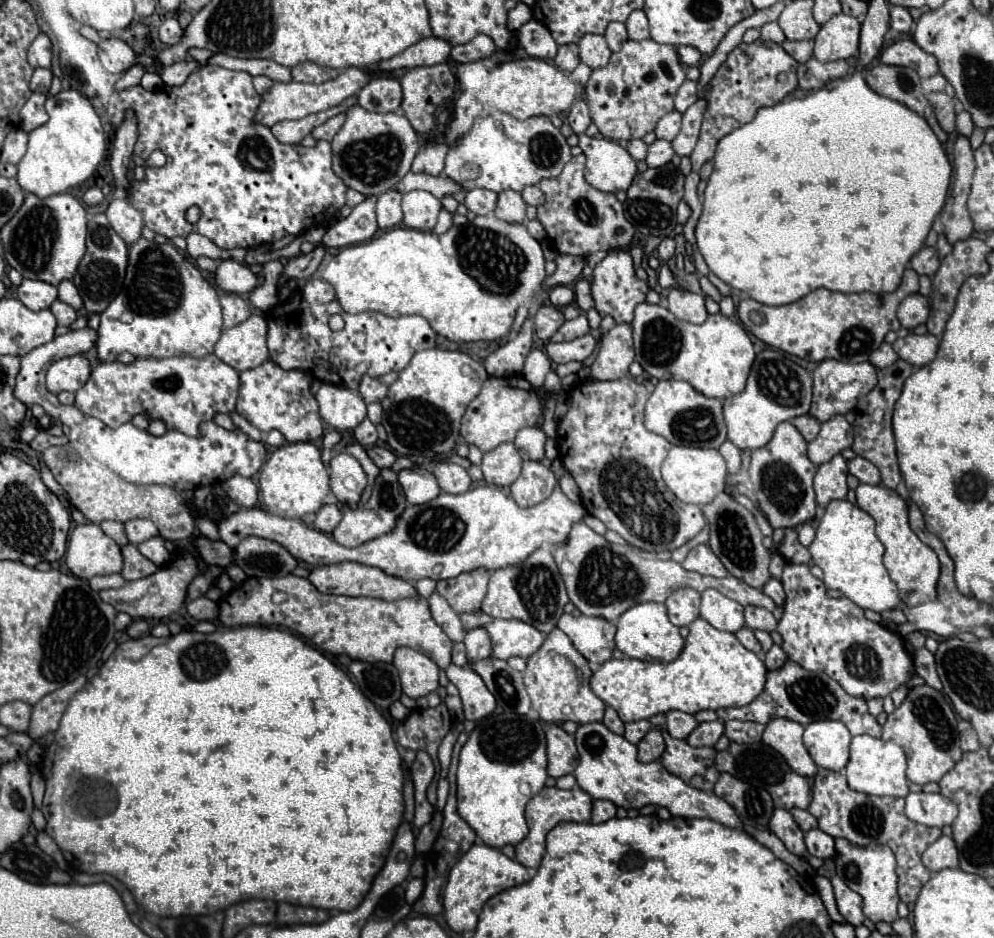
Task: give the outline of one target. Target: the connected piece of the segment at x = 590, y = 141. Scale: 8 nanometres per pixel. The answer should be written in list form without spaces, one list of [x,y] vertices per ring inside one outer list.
[[[579,134],[579,146],[583,150],[583,154],[587,156],[587,164],[585,164],[585,180],[601,190],[601,192],[619,192],[619,190],[627,190],[633,182],[633,178],[637,176],[637,164],[635,160],[631,158],[631,154],[619,146],[617,142],[609,140],[609,138],[603,138],[603,136],[597,136],[597,138],[589,138],[587,134]]]

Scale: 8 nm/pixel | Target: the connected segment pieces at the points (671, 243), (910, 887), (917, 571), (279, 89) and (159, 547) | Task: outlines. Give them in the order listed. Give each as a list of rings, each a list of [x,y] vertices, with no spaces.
[[[665,238],[665,240],[657,246],[657,254],[659,254],[659,258],[661,258],[663,262],[667,262],[669,258],[673,258],[673,254],[675,254],[675,240],[673,240],[673,238]]]
[[[821,768],[815,776],[813,800],[809,804],[809,812],[817,818],[819,828],[833,838],[845,838],[857,846],[869,846],[871,842],[889,846],[897,856],[899,898],[905,904],[911,904],[917,900],[923,884],[931,878],[931,872],[921,862],[921,854],[941,836],[941,830],[911,822],[903,810],[905,810],[903,798],[867,796],[851,790],[843,772],[831,772]]]
[[[859,484],[855,492],[857,492],[857,506],[861,510],[865,510],[867,514],[871,514],[877,522],[877,538],[885,546],[883,564],[885,564],[891,580],[899,588],[901,602],[915,606],[915,604],[921,604],[921,602],[937,600],[935,586],[937,586],[939,570],[941,570],[939,560],[937,560],[937,554],[929,546],[925,546],[917,538],[917,534],[909,528],[907,502],[895,490],[889,490],[883,484],[877,484],[877,486]]]
[[[347,68],[345,72],[341,72],[337,78],[329,80],[329,82],[321,82],[321,84],[301,84],[301,82],[277,82],[273,84],[273,88],[263,96],[263,102],[259,106],[259,112],[255,116],[255,122],[265,124],[265,126],[273,126],[281,120],[299,120],[305,118],[309,114],[317,114],[321,110],[329,110],[333,106],[339,106],[343,100],[355,96],[365,84],[371,82],[371,74],[363,68]]]
[[[161,536],[149,538],[149,540],[141,542],[137,548],[139,548],[139,552],[141,552],[145,558],[149,558],[155,566],[163,566],[163,564],[171,558],[169,552],[167,552],[167,548],[165,548],[165,542],[163,542]]]

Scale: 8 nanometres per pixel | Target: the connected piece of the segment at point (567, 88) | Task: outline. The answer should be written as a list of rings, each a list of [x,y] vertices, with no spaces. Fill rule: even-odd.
[[[512,58],[491,70],[483,66],[481,60],[455,64],[453,67],[460,84],[457,96],[462,92],[473,94],[482,106],[480,116],[487,116],[488,111],[495,110],[511,114],[517,120],[531,116],[553,116],[565,112],[575,102],[575,98],[581,96],[579,86],[565,80],[565,72],[539,58]]]

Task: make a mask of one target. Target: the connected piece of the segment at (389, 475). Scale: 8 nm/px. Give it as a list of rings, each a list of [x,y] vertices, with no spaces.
[[[385,468],[385,470],[381,470],[379,478],[375,480],[375,484],[371,488],[371,498],[367,500],[367,504],[363,508],[357,508],[357,510],[347,510],[343,514],[343,520],[337,524],[337,528],[333,530],[331,536],[347,548],[361,546],[367,540],[373,540],[381,534],[391,532],[395,526],[395,520],[401,516],[405,506],[407,506],[407,500],[405,500],[405,494],[401,490],[401,484],[397,482],[397,474],[389,468]]]

